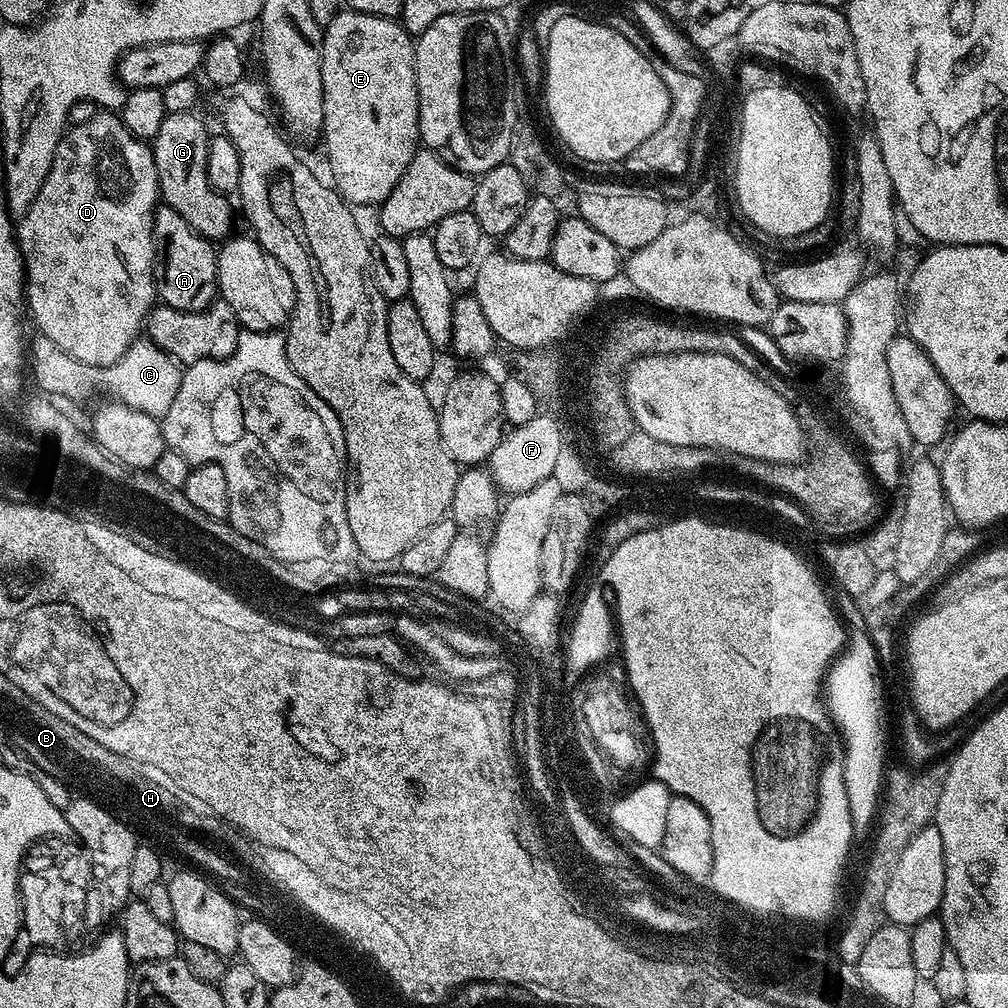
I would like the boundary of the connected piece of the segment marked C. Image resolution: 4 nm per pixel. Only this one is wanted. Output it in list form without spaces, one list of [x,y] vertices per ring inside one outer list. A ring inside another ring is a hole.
[[[35,333],[28,344],[28,368],[41,393],[52,398],[60,396],[68,400],[80,400],[100,389],[108,392],[115,401],[121,402],[150,416],[162,418],[181,385],[181,367],[168,353],[146,338],[138,338],[129,346],[125,354],[110,367],[90,366],[71,358],[60,346],[55,345],[45,335]]]

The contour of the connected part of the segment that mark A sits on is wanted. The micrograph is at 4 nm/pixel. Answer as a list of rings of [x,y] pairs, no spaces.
[[[167,206],[156,209],[154,218],[154,242],[156,243],[156,295],[167,307],[179,312],[202,312],[207,310],[217,299],[218,266],[216,265],[217,249],[213,241],[198,234],[178,214],[178,210]]]

